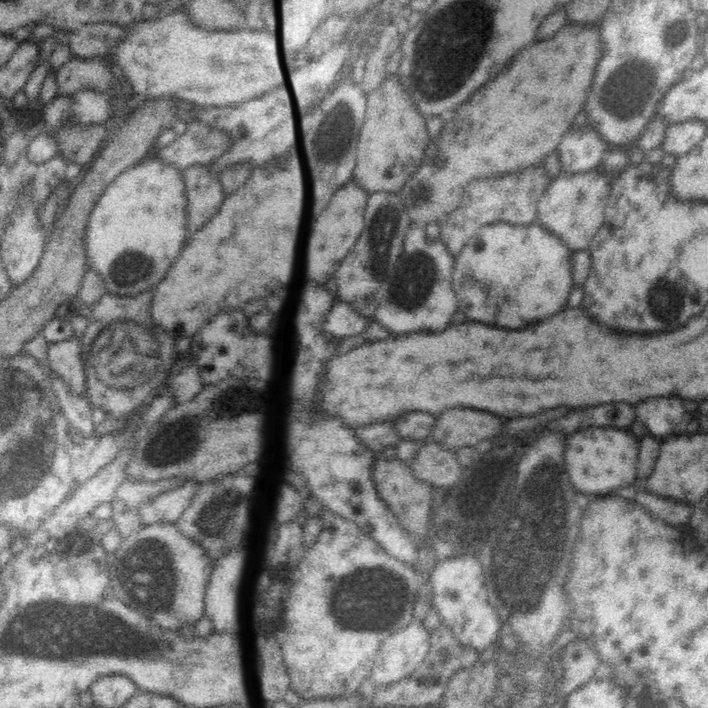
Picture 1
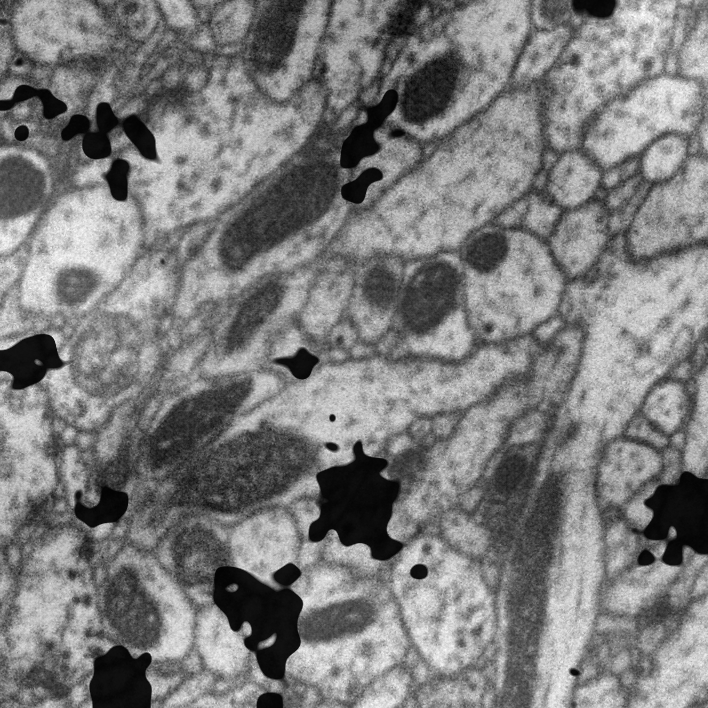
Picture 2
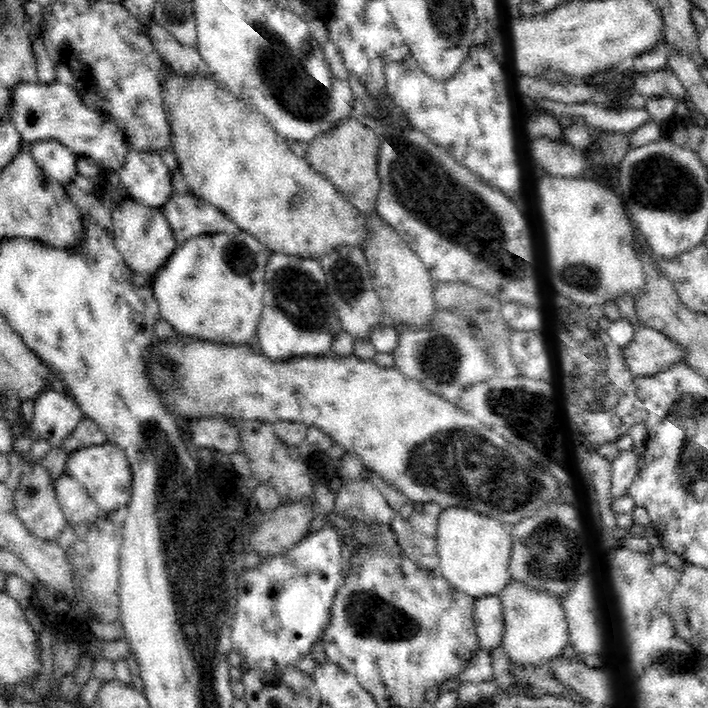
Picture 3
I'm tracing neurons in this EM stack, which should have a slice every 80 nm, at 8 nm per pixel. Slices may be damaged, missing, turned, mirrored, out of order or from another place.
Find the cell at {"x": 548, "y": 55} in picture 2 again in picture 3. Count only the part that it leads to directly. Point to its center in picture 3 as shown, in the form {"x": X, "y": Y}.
{"x": 185, "y": 59}

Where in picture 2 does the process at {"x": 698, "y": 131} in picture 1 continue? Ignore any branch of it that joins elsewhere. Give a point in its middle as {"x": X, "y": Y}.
{"x": 658, "y": 162}

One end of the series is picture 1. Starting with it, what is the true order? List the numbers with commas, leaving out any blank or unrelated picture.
1, 3, 2

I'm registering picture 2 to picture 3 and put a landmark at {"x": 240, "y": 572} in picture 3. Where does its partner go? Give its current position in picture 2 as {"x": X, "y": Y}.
{"x": 489, "y": 565}

